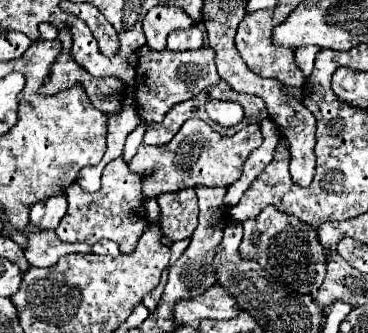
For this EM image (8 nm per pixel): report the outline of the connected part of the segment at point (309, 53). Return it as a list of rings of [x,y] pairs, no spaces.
[[[300,47],[300,49],[296,49],[296,63],[304,71],[304,75],[310,75],[318,51],[320,51],[320,47]]]

